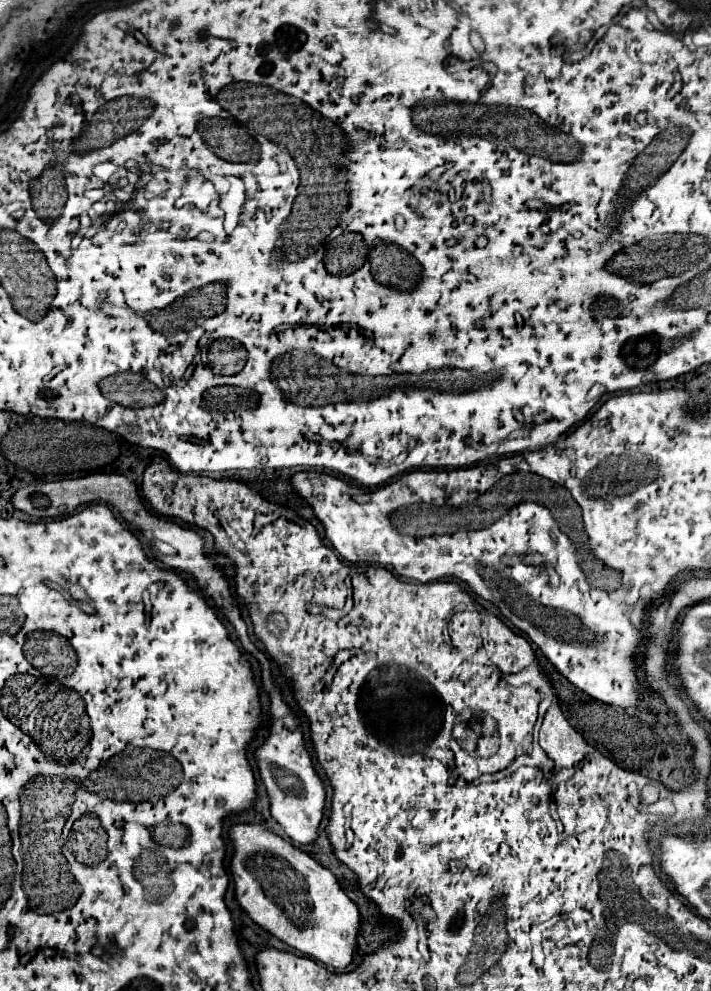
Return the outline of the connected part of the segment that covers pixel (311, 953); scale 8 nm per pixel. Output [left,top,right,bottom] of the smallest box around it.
[229,823,361,969]

